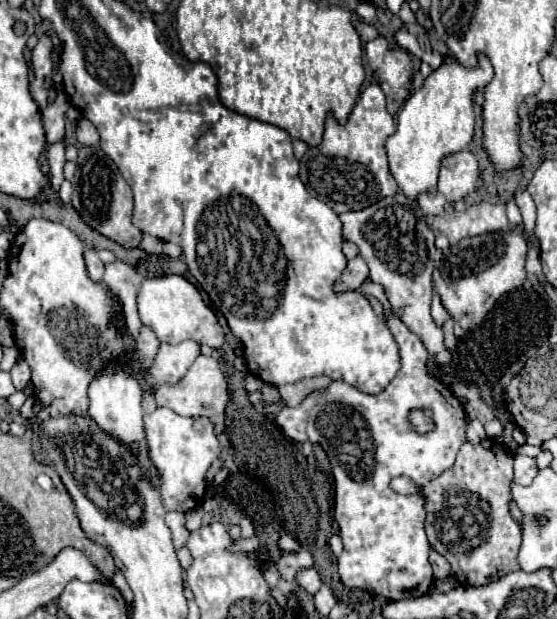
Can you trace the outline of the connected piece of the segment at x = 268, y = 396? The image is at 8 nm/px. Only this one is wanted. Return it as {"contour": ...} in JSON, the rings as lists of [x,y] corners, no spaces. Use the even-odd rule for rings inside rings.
{"contour":[[[265,384],[261,390],[261,400],[263,400],[263,404],[277,404],[277,402],[281,402],[281,396],[275,386]]]}

